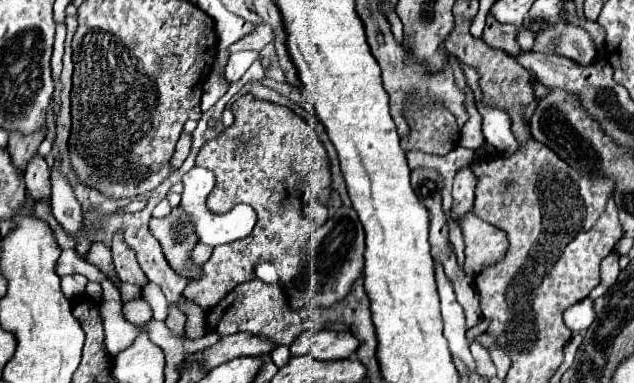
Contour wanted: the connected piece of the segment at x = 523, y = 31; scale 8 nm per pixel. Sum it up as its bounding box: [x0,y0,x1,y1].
[517,26,535,50]

